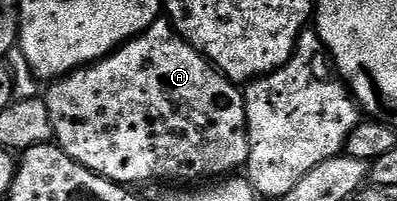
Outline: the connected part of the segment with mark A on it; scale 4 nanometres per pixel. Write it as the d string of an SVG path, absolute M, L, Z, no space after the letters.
M167 18L157 19L150 29L146 29L124 46L116 48L112 54L99 59L96 63L90 63L86 67L80 67L77 71L71 71L63 75L61 79L51 84L48 95L43 96L46 109L49 110L50 125L53 126L54 142L57 147L62 148L70 158L78 161L86 169L90 169L95 175L101 175L112 183L121 185L133 185L132 183L156 183L159 179L165 179L168 185L188 185L191 179L196 181L216 181L221 177L231 176L233 173L245 166L248 162L250 145L248 144L248 126L246 125L246 109L244 108L243 90L225 75L220 74L215 67L209 63L208 58L196 51L185 39L178 34Z

